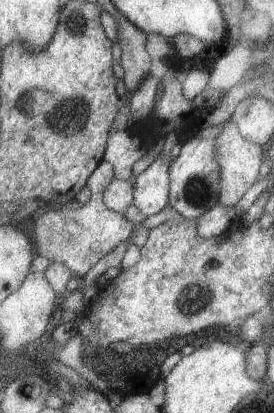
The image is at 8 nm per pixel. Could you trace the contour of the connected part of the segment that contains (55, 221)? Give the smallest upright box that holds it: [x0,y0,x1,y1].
[30,191,132,278]

